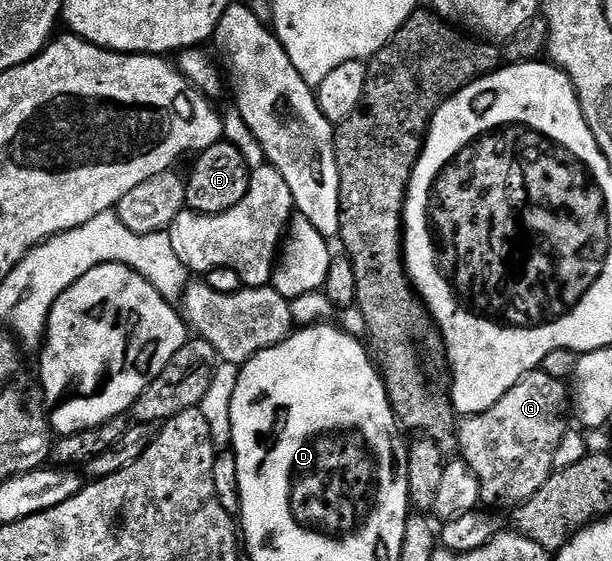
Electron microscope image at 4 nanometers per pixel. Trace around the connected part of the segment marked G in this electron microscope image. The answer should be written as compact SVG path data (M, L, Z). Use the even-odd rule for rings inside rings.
M537 370L523 376L490 410L459 421L458 456L478 478L485 505L529 503L552 476L554 450L569 431L569 385Z

